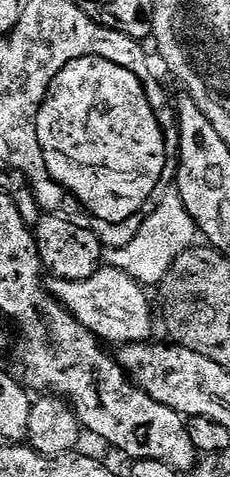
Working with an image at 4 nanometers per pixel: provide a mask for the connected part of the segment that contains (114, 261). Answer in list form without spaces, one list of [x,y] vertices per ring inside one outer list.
[[[177,191],[166,193],[163,200],[155,206],[153,215],[139,223],[134,233],[131,241],[120,249],[108,248],[105,261],[110,268],[119,269],[144,287],[159,286],[165,279],[169,267],[173,267],[177,255],[192,248],[196,244],[195,237],[197,238],[195,221],[189,215],[189,211],[185,211],[185,203]]]

